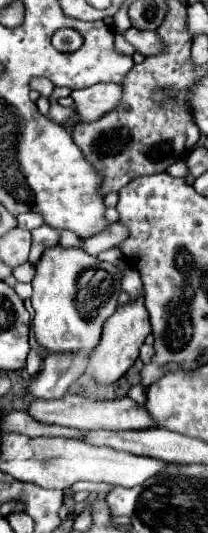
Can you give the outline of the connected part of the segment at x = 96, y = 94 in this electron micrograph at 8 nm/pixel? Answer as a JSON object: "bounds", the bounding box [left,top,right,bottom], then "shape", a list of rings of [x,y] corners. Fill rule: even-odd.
{"bounds":[70,84,122,124],"shape":[[[96,84],[84,90],[72,90],[70,98],[74,100],[76,122],[88,124],[96,122],[100,116],[116,108],[122,100],[122,86],[120,84]]]}

